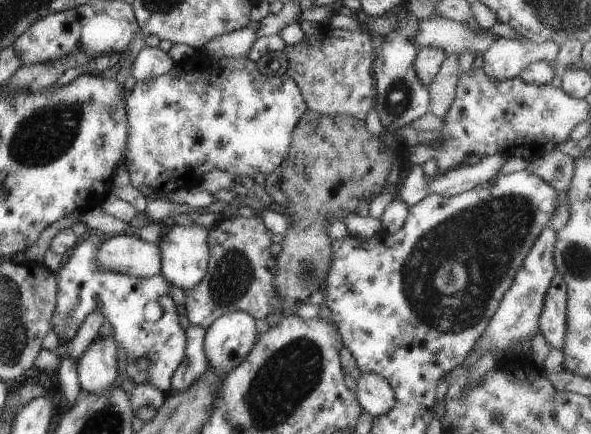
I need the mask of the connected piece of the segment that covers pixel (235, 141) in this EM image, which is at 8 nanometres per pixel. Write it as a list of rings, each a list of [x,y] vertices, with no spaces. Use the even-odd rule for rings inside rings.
[[[198,54],[181,61],[176,66],[162,76],[151,78],[150,80],[137,80],[133,90],[128,92],[126,102],[127,121],[129,126],[128,150],[126,151],[127,170],[131,178],[132,186],[136,189],[141,186],[151,186],[155,192],[161,196],[169,196],[171,193],[181,190],[197,189],[199,181],[205,177],[205,174],[213,170],[221,170],[231,174],[233,178],[238,176],[255,176],[259,172],[270,175],[280,166],[288,156],[292,154],[291,144],[293,141],[293,130],[301,121],[302,115],[308,110],[305,100],[301,95],[297,84],[287,74],[283,76],[265,76],[256,68],[256,64],[246,57],[226,57],[217,58],[217,62],[209,62],[205,66],[205,56]]]

